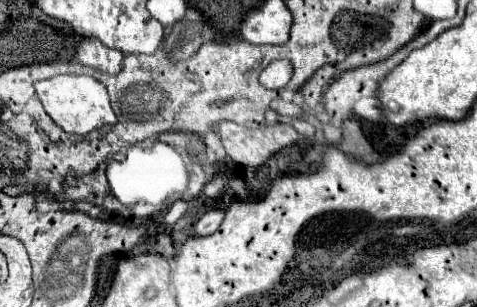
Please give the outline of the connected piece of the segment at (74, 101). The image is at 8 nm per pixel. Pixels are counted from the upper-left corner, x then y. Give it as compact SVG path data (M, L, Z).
M56 75L34 83L36 95L42 101L50 119L70 135L88 135L104 125L114 125L116 115L110 107L106 87L90 75Z

